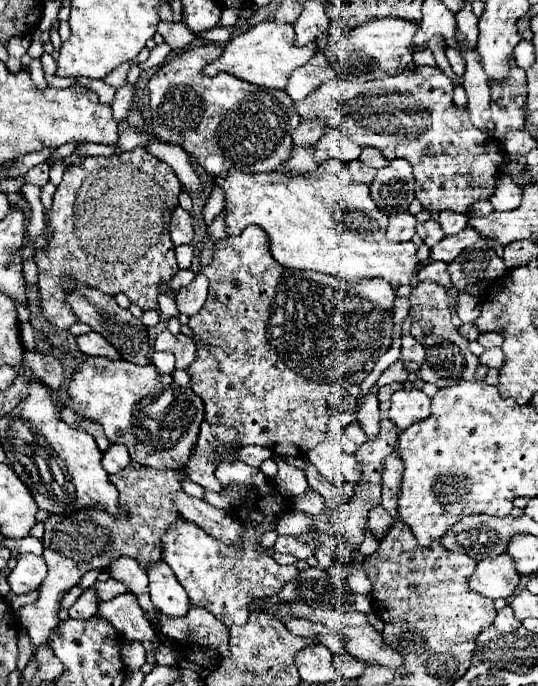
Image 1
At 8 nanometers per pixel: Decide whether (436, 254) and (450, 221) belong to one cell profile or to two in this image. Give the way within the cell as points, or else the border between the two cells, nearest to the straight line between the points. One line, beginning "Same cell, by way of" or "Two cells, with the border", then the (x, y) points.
Two cells, with the border (446, 235), (450, 236), (459, 234), (459, 232), (462, 232), (468, 225)

